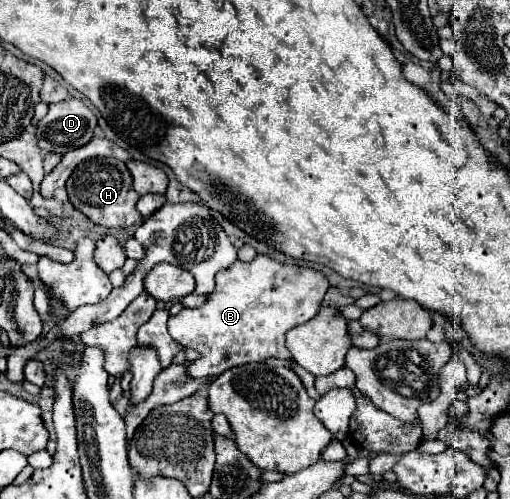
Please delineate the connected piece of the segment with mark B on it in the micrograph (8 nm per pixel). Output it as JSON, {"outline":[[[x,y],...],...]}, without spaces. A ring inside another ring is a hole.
{"outline":[[[257,255],[253,261],[235,261],[225,271],[217,273],[215,291],[207,297],[207,301],[199,307],[183,307],[179,315],[169,319],[169,333],[175,341],[183,347],[191,347],[201,353],[201,357],[187,367],[187,375],[193,379],[215,379],[223,371],[245,365],[245,363],[263,363],[271,357],[275,359],[291,359],[285,347],[285,333],[297,325],[307,323],[313,319],[321,307],[323,295],[329,289],[329,281],[321,271],[299,267],[299,265],[285,265],[275,261],[269,255]]]}

